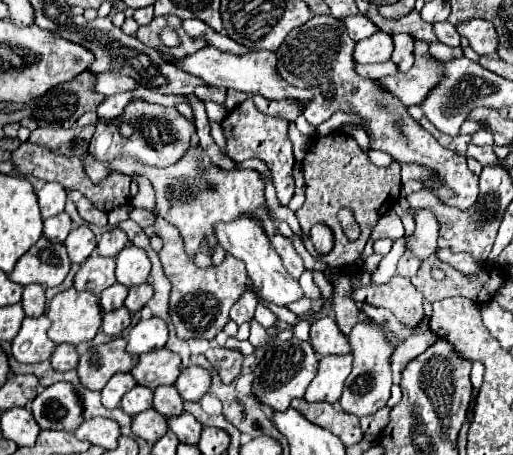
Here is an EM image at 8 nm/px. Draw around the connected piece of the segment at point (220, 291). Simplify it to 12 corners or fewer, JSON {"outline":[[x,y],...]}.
{"outline":[[156,216],[180,338],[214,338],[247,285],[234,256],[196,268],[176,226]]}

